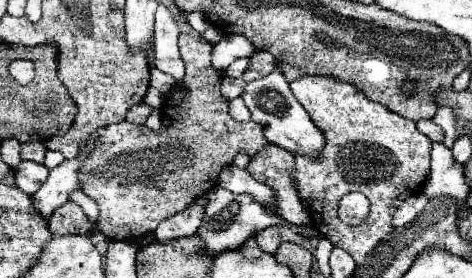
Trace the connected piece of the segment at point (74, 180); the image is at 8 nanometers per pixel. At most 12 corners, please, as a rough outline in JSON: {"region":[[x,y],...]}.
{"region":[[80,155],[62,161],[34,193],[48,219],[80,189]]}

